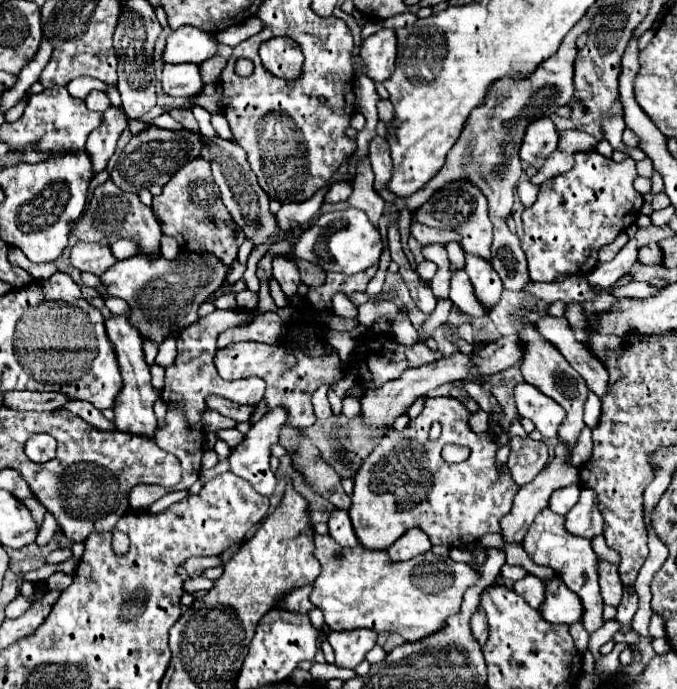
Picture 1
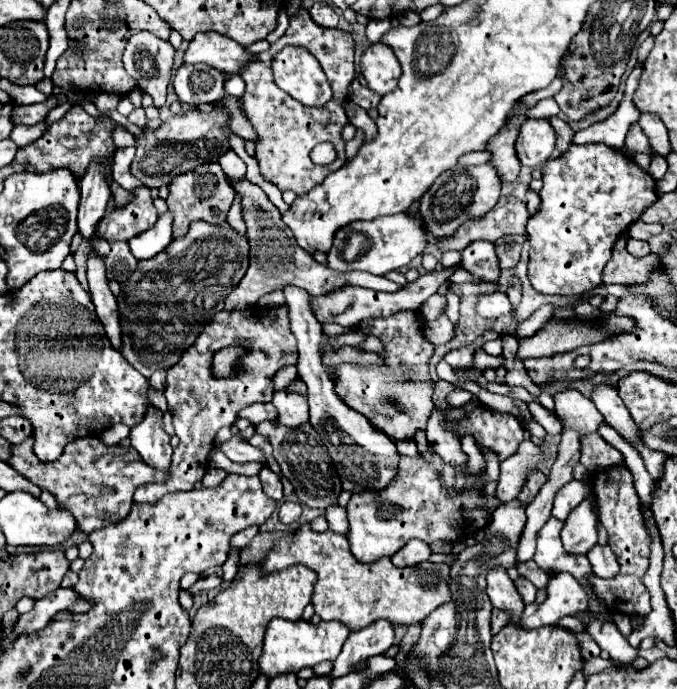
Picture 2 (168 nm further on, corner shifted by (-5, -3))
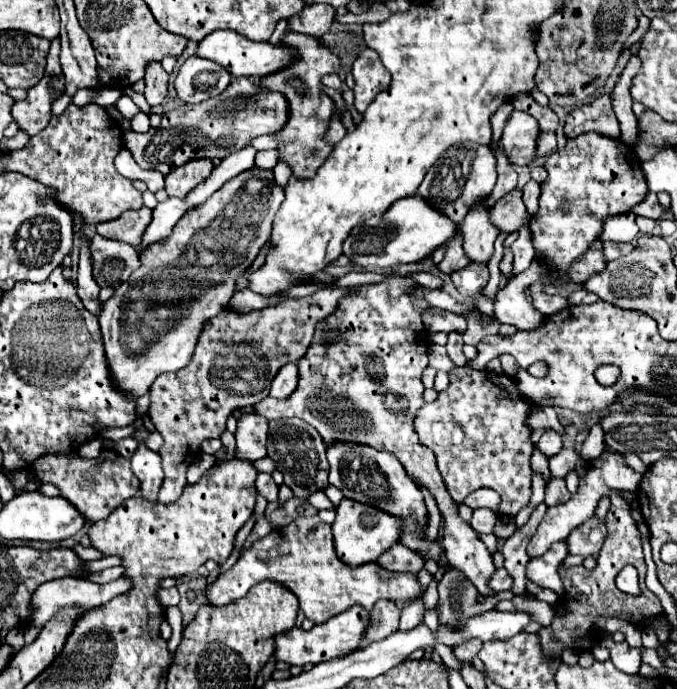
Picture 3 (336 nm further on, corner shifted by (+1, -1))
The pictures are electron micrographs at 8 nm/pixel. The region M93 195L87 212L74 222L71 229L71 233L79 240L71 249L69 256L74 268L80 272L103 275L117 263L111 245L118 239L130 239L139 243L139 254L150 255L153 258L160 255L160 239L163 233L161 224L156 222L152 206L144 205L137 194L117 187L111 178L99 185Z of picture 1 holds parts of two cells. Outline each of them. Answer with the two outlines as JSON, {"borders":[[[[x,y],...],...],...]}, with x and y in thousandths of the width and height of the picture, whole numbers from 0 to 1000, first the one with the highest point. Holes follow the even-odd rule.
{"borders":[[[[164,258],[146,269],[137,283],[129,308],[109,322],[105,332],[105,338],[117,351],[164,357],[174,347],[192,347],[205,353],[205,369],[222,370],[226,374],[236,370],[236,347],[241,338],[238,325],[230,322],[225,299],[213,298],[202,282],[173,271]]],[[[115,351],[108,358],[102,374],[106,386],[118,395],[129,393],[149,401],[173,382],[161,356]]]]}

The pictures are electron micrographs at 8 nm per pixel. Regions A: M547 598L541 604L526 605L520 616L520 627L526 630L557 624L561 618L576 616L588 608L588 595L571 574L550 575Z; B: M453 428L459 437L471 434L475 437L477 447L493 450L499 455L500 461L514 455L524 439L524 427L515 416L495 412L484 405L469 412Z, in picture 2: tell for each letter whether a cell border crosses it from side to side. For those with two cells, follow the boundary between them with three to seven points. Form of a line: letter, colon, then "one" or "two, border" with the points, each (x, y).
A: one
B: one

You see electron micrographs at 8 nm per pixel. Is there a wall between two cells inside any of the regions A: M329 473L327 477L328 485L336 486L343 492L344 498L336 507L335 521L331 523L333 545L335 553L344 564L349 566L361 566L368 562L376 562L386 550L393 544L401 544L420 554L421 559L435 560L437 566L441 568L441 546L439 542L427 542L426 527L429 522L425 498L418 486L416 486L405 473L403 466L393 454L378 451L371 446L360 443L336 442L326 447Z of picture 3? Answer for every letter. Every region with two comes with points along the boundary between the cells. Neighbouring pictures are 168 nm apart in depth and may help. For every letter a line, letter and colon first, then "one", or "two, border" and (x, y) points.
A: two, border (344, 498), (373, 505), (396, 516), (401, 522), (398, 542)

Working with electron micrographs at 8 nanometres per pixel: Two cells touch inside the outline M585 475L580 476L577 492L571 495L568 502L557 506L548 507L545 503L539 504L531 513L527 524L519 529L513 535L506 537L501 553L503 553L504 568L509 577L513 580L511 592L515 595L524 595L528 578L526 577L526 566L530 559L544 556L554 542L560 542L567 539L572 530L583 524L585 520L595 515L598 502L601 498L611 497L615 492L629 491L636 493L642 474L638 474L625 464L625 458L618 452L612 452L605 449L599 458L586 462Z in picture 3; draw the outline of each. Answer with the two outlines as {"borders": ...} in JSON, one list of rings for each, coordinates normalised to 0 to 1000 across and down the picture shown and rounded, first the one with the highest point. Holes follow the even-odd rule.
{"borders":[[[[894,652],[885,665],[866,671],[864,681],[864,689],[855,694],[852,714],[843,718],[840,727],[808,737],[805,750],[801,752],[793,771],[789,772],[777,794],[777,801],[783,811],[804,807],[818,787],[838,782],[845,769],[852,768],[852,763],[879,747],[879,739],[882,739],[888,723],[903,721],[907,713],[939,716],[948,695],[948,688],[942,688],[923,673],[923,665],[920,665],[919,659],[904,656],[900,652]]],[[[805,730],[796,731],[784,745],[778,761],[767,768],[758,776],[747,779],[740,803],[743,803],[744,824],[752,837],[758,842],[755,859],[761,864],[774,864],[780,839],[777,837],[777,821],[783,814],[777,801],[781,784],[787,779],[801,752],[805,750],[809,734]]]]}

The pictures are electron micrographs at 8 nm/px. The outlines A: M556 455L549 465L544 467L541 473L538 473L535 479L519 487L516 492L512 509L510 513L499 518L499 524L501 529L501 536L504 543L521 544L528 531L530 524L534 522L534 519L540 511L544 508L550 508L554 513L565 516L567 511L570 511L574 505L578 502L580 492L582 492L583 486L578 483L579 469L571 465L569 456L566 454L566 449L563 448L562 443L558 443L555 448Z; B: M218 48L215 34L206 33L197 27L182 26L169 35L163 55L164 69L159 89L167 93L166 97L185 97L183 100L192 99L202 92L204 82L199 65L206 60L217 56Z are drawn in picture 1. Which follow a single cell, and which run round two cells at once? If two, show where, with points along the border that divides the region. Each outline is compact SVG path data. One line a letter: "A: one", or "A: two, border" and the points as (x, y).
A: two, border (577, 483), (566, 484), (557, 488), (547, 501), (548, 507)
B: two, border (164, 64), (190, 62), (198, 66)

